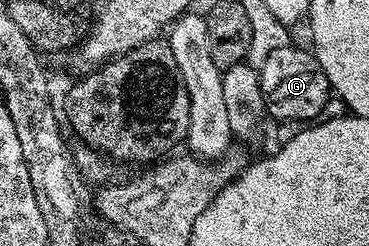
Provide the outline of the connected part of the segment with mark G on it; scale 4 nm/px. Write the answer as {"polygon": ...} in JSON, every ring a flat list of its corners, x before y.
{"polygon":[[283,46,272,50,260,66,259,82,262,83,266,115,271,121,300,119,312,122,324,104,332,98,332,89,324,70,319,66,313,51]]}

